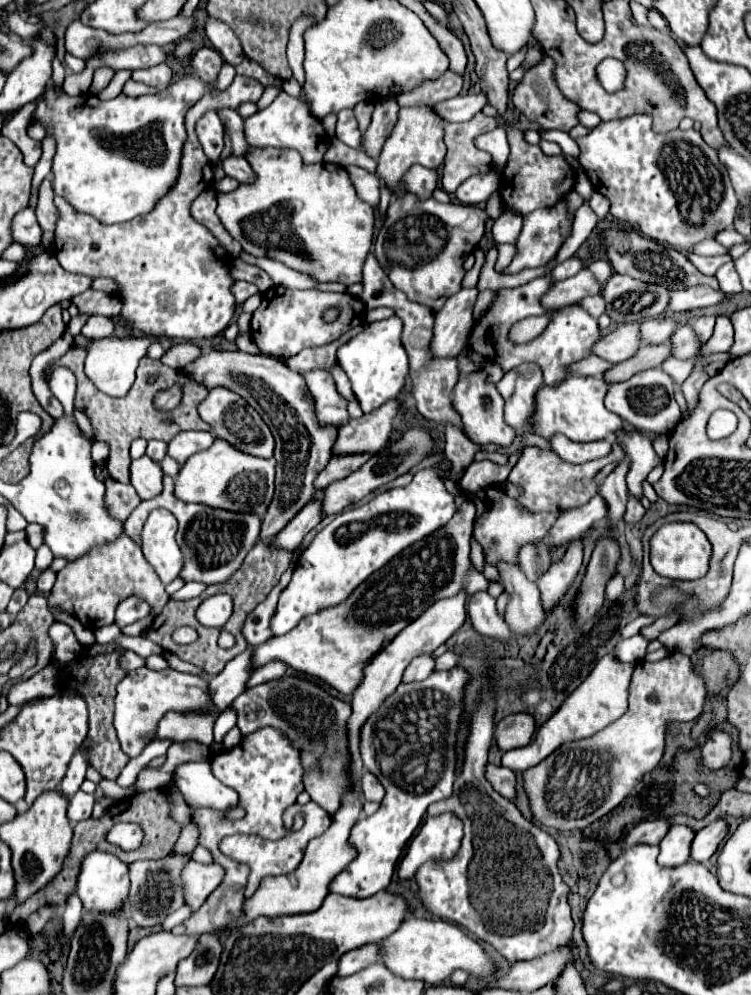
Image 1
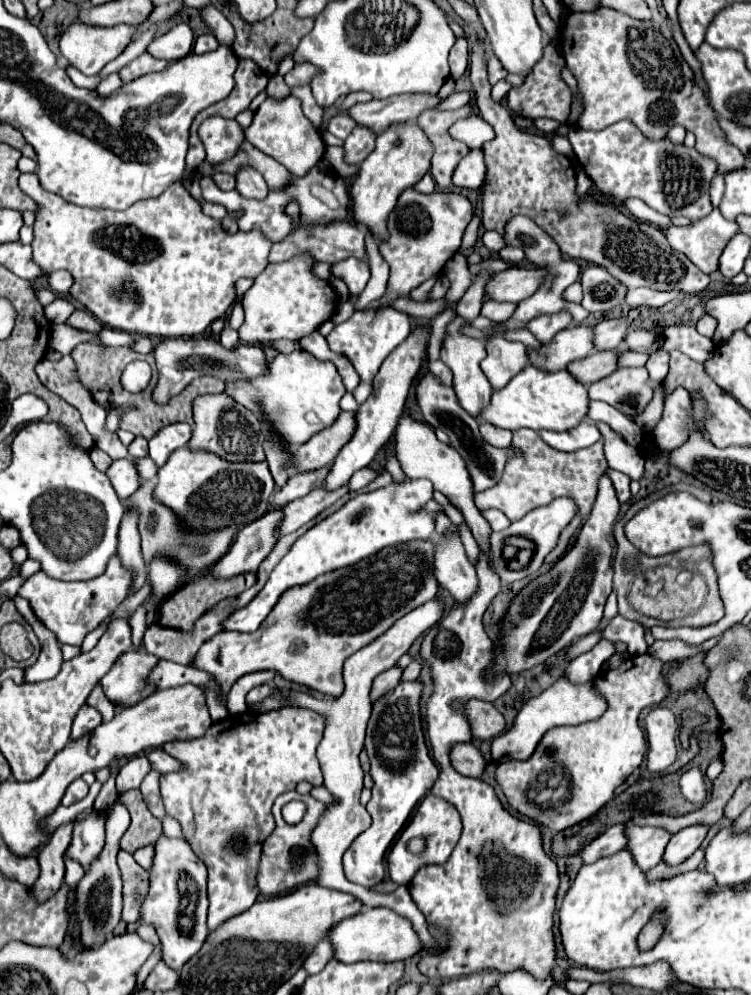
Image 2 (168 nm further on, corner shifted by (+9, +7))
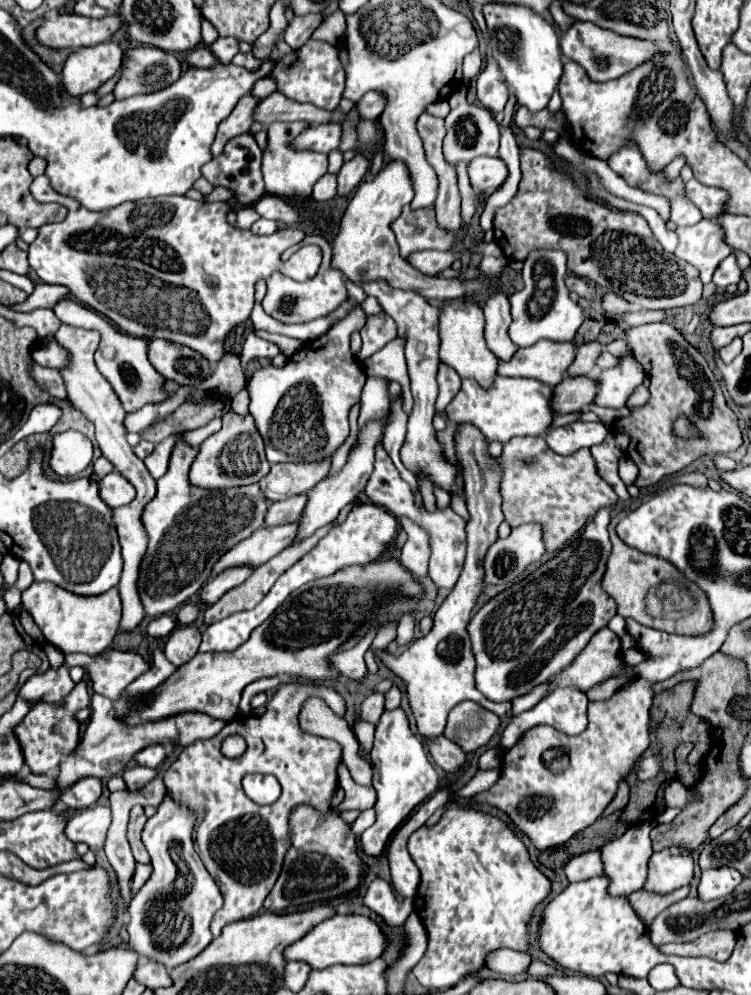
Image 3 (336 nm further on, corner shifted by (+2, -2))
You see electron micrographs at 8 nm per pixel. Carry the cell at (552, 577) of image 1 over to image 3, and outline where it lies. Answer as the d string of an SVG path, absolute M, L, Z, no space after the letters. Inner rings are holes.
M514 437L504 445L502 451L502 461L504 461L504 481L502 481L502 511L504 519L510 523L510 527L520 527L524 523L540 523L544 527L544 541L548 555L546 559L556 557L558 551L573 539L584 527L586 523L596 515L600 507L614 505L618 501L616 493L612 491L612 485L608 485L596 467L596 461L590 453L590 449L580 449L574 455L558 455L554 453L542 437ZM514 451L528 451L528 455L534 459L532 465L524 465L520 459L514 459Z

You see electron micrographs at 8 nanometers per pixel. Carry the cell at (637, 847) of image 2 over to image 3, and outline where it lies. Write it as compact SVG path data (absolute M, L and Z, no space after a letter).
M640 823L630 827L622 837L616 837L614 841L608 841L602 847L602 861L604 861L604 873L610 877L610 893L612 895L630 895L638 889L644 887L646 877L648 877L648 859L652 857L652 839L650 839L650 831L652 831L654 823Z

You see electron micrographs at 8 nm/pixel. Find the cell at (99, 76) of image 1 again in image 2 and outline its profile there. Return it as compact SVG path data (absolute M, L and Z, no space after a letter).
M73 22L65 30L65 34L61 36L59 46L61 46L63 58L73 68L83 72L85 76L93 76L93 74L99 74L101 68L107 62L117 58L127 48L133 34L135 34L135 26L127 26L127 24L117 24L117 26L111 26L111 28L99 28L99 26L87 26L87 24L81 24L81 22Z

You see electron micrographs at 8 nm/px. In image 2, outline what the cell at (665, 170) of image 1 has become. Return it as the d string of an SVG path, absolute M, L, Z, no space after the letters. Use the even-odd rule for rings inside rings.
M629 120L615 122L599 132L571 126L569 142L597 190L613 196L617 202L632 197L641 198L650 208L665 212L667 216L687 216L691 220L703 218L713 210L709 184L717 172L717 164L701 156L695 148L685 148L683 144L673 146L667 138L659 142L647 140ZM659 176L667 176L667 180L659 180ZM661 182L669 182L669 186L659 188Z

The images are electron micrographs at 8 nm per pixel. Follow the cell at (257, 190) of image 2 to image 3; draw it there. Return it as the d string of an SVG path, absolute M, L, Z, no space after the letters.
M264 193L262 199L258 199L254 205L256 213L260 213L264 219L272 219L278 221L282 225L294 225L294 223L302 223L300 221L300 213L296 213L296 207L292 207L290 201L286 201L284 197L276 197L270 193Z

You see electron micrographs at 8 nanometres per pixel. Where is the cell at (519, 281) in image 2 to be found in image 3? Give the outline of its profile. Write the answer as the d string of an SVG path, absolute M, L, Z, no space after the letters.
M396 159L390 161L388 165L382 167L378 175L372 179L360 183L356 189L354 197L350 199L348 209L342 215L340 229L332 241L332 265L340 269L350 281L360 283L360 281L374 281L374 279L384 279L396 289L410 289L422 295L424 299L440 299L440 301L450 301L450 299L460 299L466 295L478 295L482 299L488 299L492 293L492 287L486 279L442 279L442 277L428 277L414 269L406 259L400 257L398 245L394 239L394 233L390 225L398 219L400 211L404 205L408 205L414 199L414 187L412 187L412 177L408 173L408 167L404 161Z

